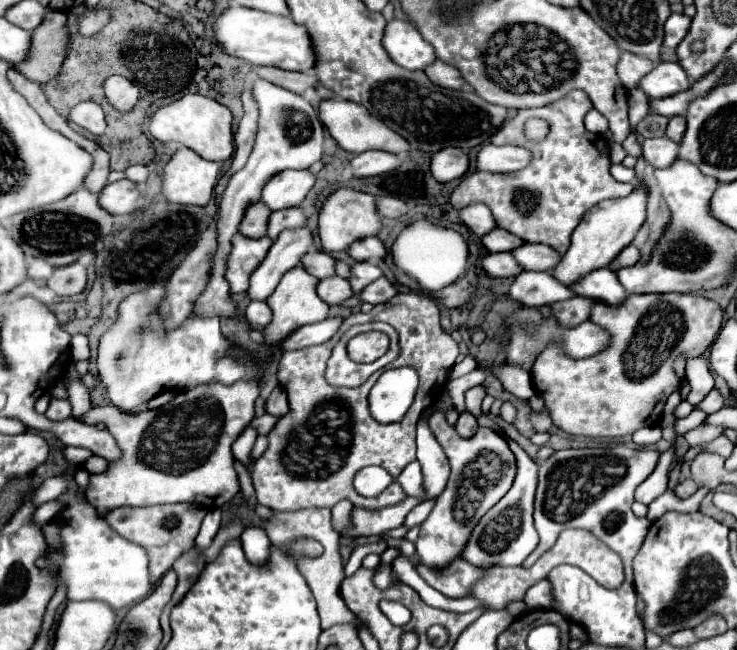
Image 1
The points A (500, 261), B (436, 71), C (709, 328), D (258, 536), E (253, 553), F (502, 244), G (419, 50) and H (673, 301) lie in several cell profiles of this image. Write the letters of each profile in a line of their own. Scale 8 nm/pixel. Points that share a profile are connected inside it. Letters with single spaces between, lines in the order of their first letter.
A
B
C H
D E
F
G

